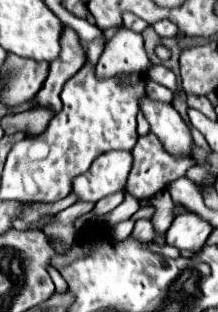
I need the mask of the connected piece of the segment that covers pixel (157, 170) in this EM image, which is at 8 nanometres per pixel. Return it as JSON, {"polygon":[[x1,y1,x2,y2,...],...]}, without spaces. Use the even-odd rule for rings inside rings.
{"polygon":[[153,133,139,137,137,145,131,151,133,167,127,179,127,193,137,199,149,199,157,191,165,189,171,181,179,179,189,167,197,165,193,157,175,159,161,149,161,143]]}

